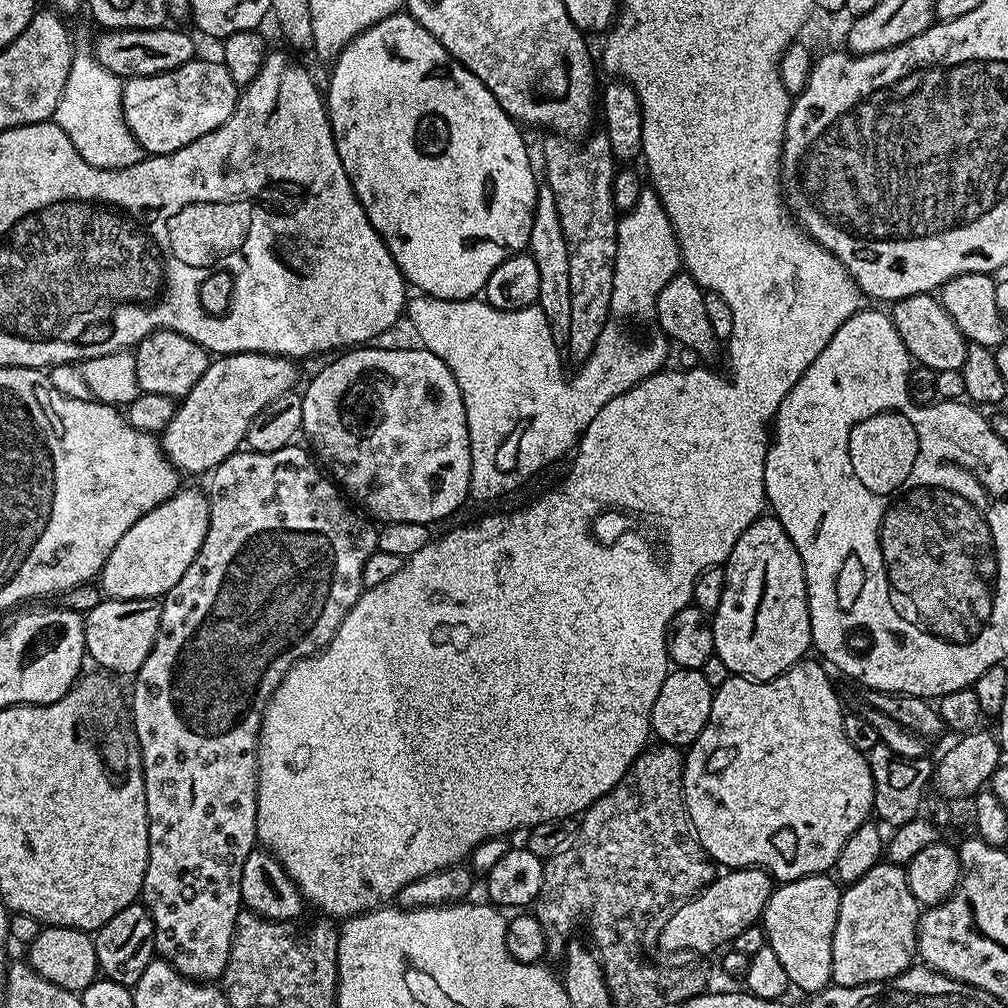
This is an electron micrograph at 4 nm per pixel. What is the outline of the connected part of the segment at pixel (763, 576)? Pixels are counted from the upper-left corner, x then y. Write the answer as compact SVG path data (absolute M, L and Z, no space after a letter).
M765 514L753 522L734 542L734 550L728 555L726 567L724 568L724 589L722 590L722 602L718 602L718 610L711 613L712 633L714 634L714 653L722 662L726 662L729 673L734 676L746 676L750 680L773 680L781 676L787 668L797 664L799 660L805 659L812 648L812 627L810 626L810 610L808 609L808 584L804 581L804 563L794 546L794 542L786 534L786 530L780 525L775 515Z

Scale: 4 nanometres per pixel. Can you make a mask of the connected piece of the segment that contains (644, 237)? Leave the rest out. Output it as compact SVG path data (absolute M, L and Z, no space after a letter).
M645 186L632 211L623 215L616 226L616 261L612 283L611 315L620 320L632 320L644 316L656 307L662 286L681 271L680 245L676 243L676 231L670 218L651 187Z

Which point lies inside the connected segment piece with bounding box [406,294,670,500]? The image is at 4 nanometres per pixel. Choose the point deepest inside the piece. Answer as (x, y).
(523, 412)

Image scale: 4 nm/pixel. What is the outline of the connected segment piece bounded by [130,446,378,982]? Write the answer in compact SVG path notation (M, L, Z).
M289 446L269 452L241 450L226 458L226 462L222 462L211 473L212 492L210 491L208 501L210 526L202 542L202 550L198 550L194 562L190 562L190 570L182 574L178 586L174 586L163 596L160 604L160 629L156 641L150 654L146 654L146 662L142 662L142 666L131 681L133 684L130 728L135 735L136 743L140 745L140 761L144 767L144 789L148 807L148 865L142 903L154 922L155 951L176 967L183 976L201 982L216 982L224 975L232 949L232 936L236 933L236 919L242 911L240 902L242 866L246 866L246 858L258 844L256 776L260 772L258 766L260 727L264 721L266 706L282 678L292 669L292 665L302 658L316 655L336 636L338 626L342 626L342 618L346 618L346 614L352 609L354 602L358 602L360 593L365 589L363 567L366 560L378 549L377 525L367 515L359 516L340 497L341 489L321 471L307 447L304 447L305 449L296 447Z

